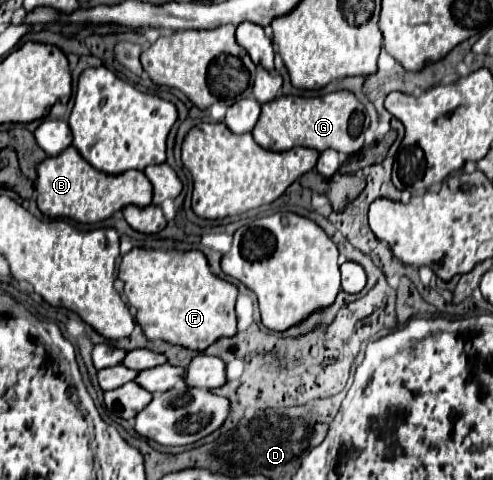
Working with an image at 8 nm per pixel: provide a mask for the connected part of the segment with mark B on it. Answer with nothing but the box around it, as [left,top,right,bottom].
[36,146,152,224]

